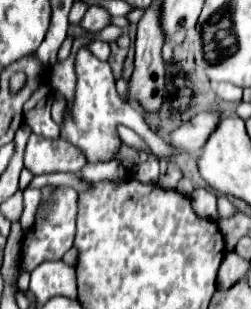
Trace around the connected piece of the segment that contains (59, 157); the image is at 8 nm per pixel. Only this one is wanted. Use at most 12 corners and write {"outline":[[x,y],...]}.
{"outline":[[32,134],[24,164],[36,176],[78,174],[86,162],[62,137]]}

